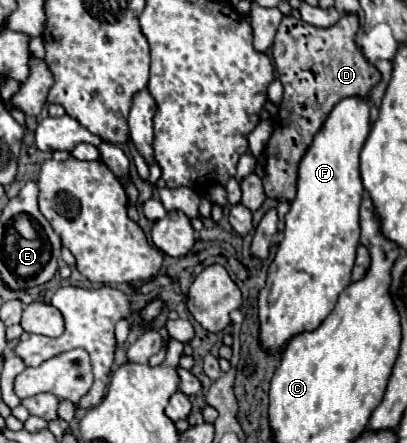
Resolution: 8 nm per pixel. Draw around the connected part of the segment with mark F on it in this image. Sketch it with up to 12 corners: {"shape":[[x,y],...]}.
{"shape":[[368,98],[298,168],[260,342],[316,330],[350,284]]}

